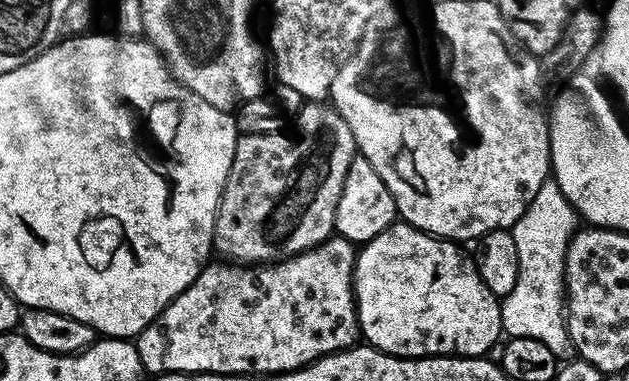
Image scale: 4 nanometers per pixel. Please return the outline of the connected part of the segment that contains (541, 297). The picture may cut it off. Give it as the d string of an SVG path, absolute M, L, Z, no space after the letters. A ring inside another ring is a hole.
M548 179L537 187L537 195L525 207L521 219L512 225L509 232L513 235L513 243L517 243L517 283L513 283L513 291L501 299L499 310L503 320L503 333L508 338L528 337L537 339L549 347L549 351L556 355L572 352L571 341L567 338L567 324L565 322L565 290L563 288L563 259L567 254L567 244L571 241L571 234L577 225L577 214L553 179Z

